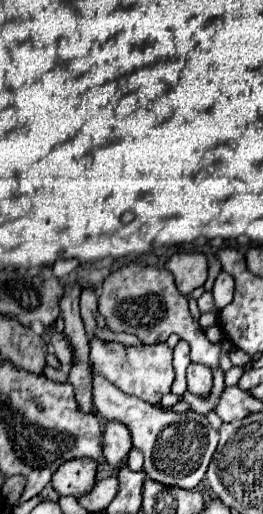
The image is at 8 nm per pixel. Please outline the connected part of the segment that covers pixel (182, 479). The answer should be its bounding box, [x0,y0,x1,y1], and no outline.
[94,374,218,488]

